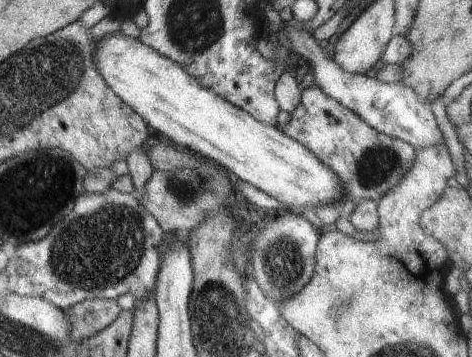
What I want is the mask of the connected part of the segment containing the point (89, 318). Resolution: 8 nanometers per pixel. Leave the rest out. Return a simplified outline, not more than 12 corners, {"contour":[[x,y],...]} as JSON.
{"contour":[[116,298],[82,300],[64,310],[71,338],[104,331],[120,315]]}

